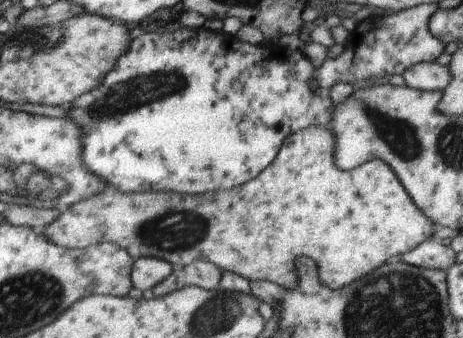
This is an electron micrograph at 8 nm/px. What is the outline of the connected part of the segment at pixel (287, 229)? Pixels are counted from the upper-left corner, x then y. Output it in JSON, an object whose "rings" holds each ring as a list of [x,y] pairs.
{"rings":[[[310,126],[286,137],[274,162],[242,186],[188,196],[174,192],[122,194],[113,186],[106,185],[104,192],[72,204],[66,212],[60,213],[52,224],[48,224],[44,234],[50,242],[68,249],[115,243],[126,249],[134,259],[156,257],[169,262],[173,268],[186,266],[194,260],[208,260],[222,271],[234,272],[249,281],[270,280],[288,290],[298,286],[298,274],[288,270],[292,268],[294,258],[302,254],[318,264],[322,284],[340,290],[342,286],[366,276],[376,266],[386,264],[388,258],[401,257],[424,240],[433,238],[436,226],[414,204],[387,162],[372,159],[354,170],[342,172],[334,166],[332,154],[332,130],[324,126]]]}

